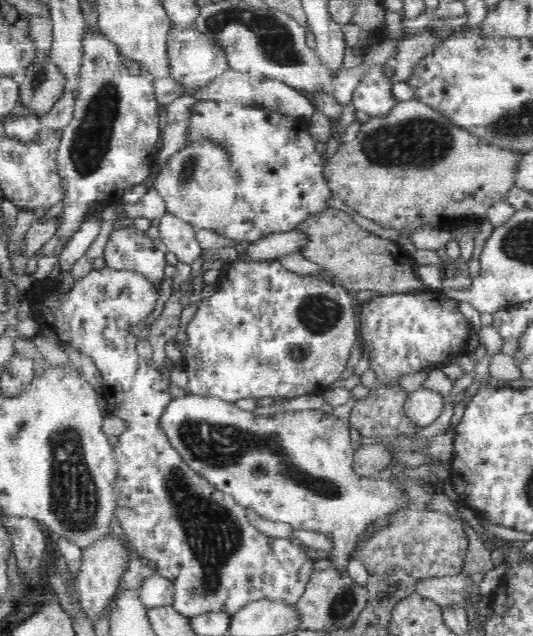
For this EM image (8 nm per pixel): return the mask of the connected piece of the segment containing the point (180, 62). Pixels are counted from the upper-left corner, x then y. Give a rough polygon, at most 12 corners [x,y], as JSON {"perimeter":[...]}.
{"perimeter":[[171,24],[170,77],[198,90],[229,69],[226,49]]}

